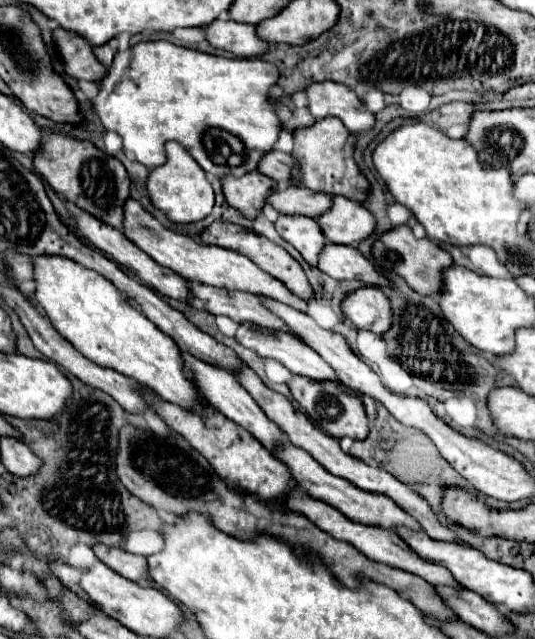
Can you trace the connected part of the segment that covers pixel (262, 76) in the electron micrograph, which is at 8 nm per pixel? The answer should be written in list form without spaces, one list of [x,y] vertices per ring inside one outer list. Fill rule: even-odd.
[[[146,41],[138,43],[134,47],[128,47],[126,51],[118,51],[114,55],[114,61],[106,73],[104,79],[98,81],[98,95],[92,99],[92,107],[96,115],[100,117],[106,131],[116,131],[124,141],[124,151],[134,155],[134,159],[148,169],[154,169],[166,161],[164,143],[174,139],[186,151],[198,161],[198,165],[216,175],[242,175],[248,171],[254,171],[258,167],[258,161],[266,149],[272,149],[278,131],[280,131],[280,119],[274,113],[272,103],[268,101],[268,89],[278,81],[280,73],[278,69],[262,59],[226,59],[210,53],[202,53],[196,49],[178,47],[170,41]],[[208,127],[224,129],[232,135],[236,135],[244,143],[244,159],[242,165],[230,167],[230,165],[214,165],[202,147],[202,133]]]

